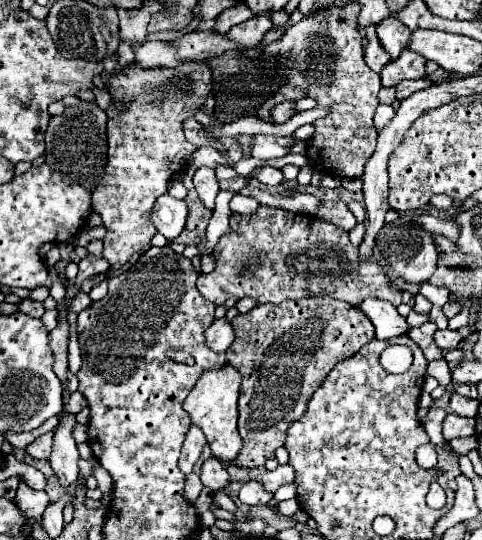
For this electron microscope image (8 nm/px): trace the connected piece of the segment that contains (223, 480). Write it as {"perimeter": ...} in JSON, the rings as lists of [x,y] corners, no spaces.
{"perimeter":[[[214,456],[204,462],[200,478],[202,478],[202,484],[208,486],[212,492],[224,490],[230,484],[230,476],[226,472],[226,466],[220,464],[220,460],[216,460]]]}

